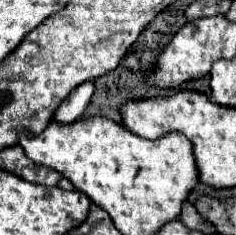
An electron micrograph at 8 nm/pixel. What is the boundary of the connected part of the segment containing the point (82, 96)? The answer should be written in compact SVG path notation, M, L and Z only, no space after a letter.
M85 83L85 85L79 85L77 89L73 89L73 93L69 93L69 97L65 97L65 101L57 107L51 121L61 123L61 125L69 125L69 123L77 121L81 117L81 113L85 111L85 107L93 95L93 89L95 89L93 83Z

